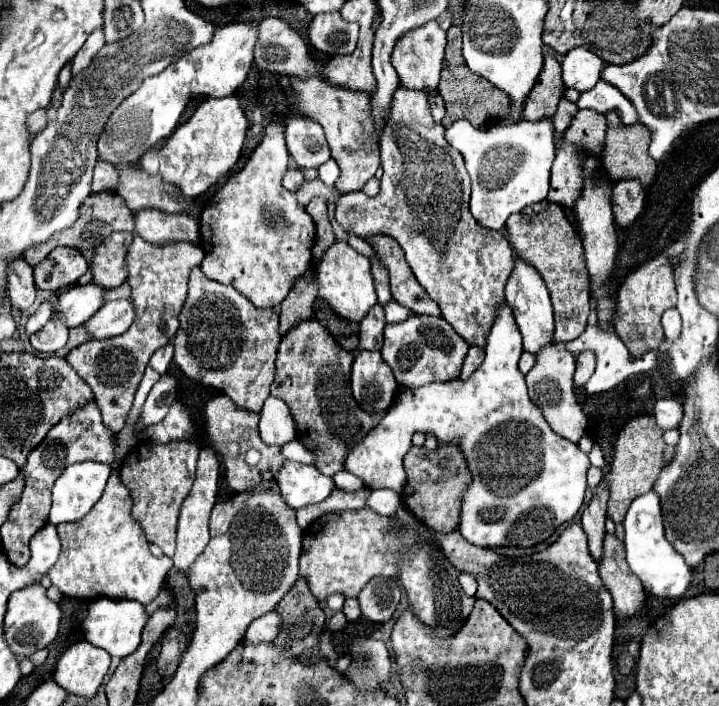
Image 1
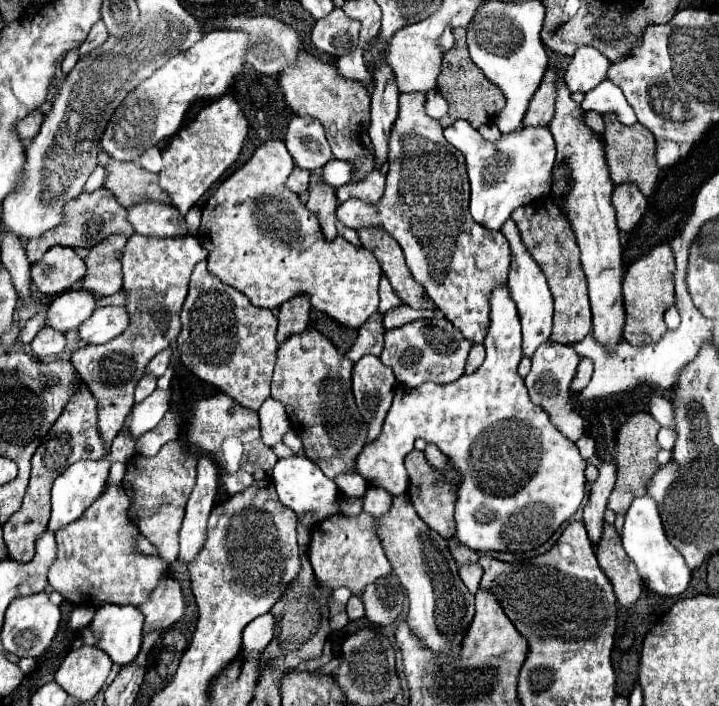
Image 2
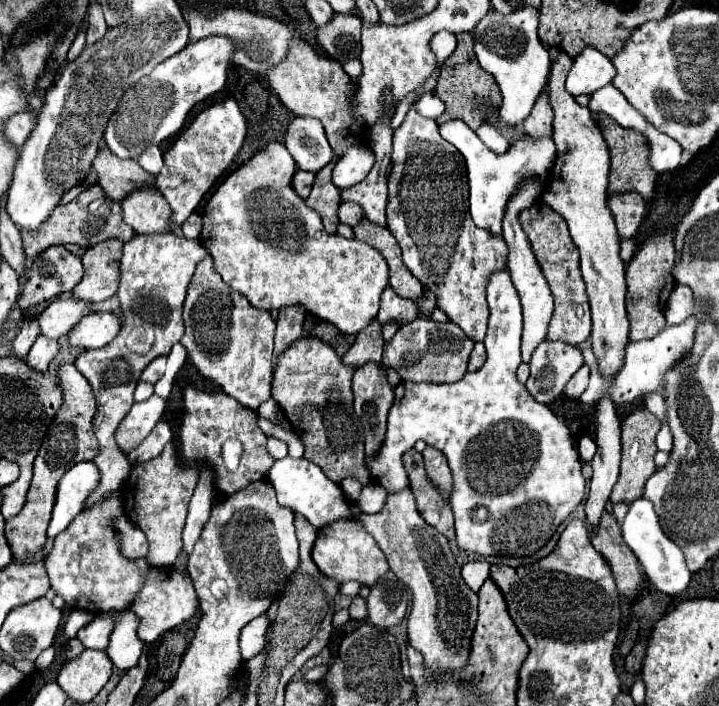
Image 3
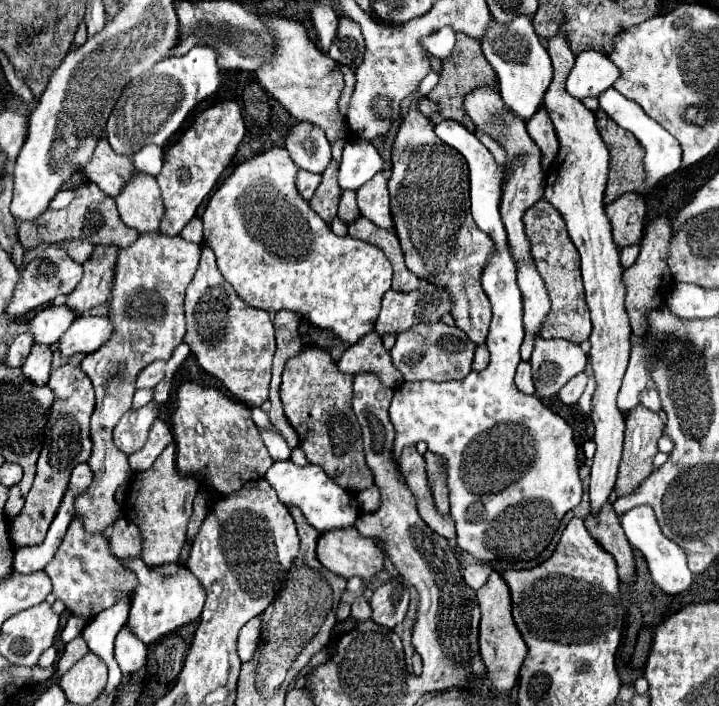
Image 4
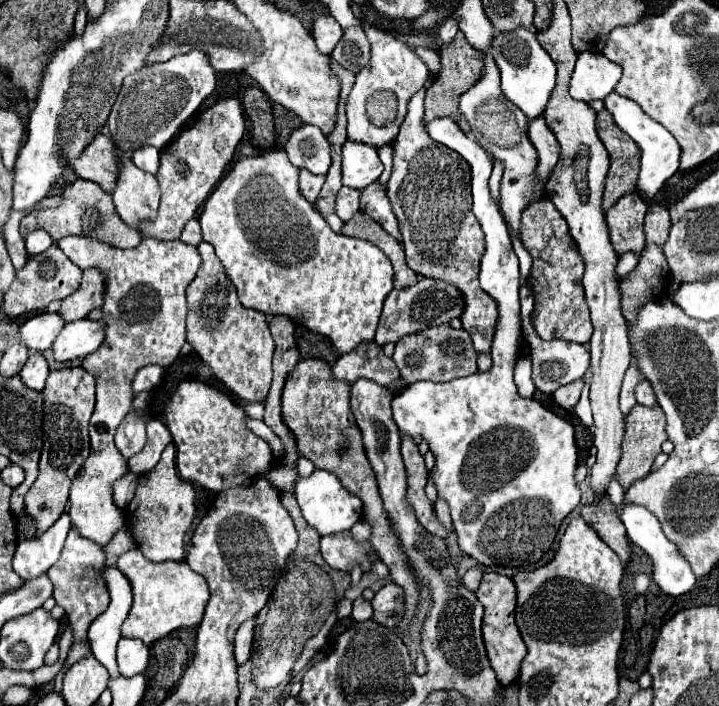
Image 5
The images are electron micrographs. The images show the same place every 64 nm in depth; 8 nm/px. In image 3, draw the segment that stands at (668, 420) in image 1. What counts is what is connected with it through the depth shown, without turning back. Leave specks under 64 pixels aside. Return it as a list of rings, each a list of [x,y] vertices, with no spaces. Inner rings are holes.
[[[652,392],[646,396],[646,408],[656,416],[660,418],[662,422],[666,422],[666,402],[664,398],[658,394],[658,392]]]

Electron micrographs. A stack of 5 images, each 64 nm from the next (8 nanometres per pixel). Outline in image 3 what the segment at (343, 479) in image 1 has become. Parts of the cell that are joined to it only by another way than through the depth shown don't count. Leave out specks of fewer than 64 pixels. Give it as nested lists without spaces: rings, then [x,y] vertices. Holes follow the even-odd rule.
[[[344,478],[344,482],[340,482],[340,486],[342,486],[344,494],[346,494],[352,502],[356,502],[356,500],[360,498],[360,492],[362,492],[362,488],[364,488],[364,486],[360,486],[360,482],[356,482],[356,478]]]

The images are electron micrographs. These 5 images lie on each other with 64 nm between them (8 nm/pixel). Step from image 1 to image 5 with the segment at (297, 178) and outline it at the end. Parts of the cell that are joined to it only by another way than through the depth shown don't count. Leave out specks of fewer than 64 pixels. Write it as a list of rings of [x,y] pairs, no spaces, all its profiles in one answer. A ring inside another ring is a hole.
[[[300,170],[300,194],[314,204],[314,200],[318,198],[318,192],[324,184],[324,176],[316,176],[308,170]]]

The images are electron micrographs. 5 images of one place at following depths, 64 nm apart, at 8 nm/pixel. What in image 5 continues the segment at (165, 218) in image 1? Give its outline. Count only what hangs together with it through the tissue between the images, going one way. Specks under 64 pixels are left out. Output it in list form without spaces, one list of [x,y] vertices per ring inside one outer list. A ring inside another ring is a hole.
[[[120,152],[122,170],[118,176],[118,184],[112,192],[116,212],[128,226],[138,226],[144,220],[156,218],[160,188],[152,174],[136,168],[130,158]]]

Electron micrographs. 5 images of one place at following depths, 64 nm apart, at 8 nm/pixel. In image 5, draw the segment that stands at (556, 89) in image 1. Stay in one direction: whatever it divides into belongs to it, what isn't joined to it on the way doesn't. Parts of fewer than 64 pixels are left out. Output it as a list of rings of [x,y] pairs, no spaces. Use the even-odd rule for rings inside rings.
[[[540,116],[538,120],[534,118],[528,124],[528,138],[538,150],[538,176],[540,176],[540,180],[546,182],[548,174],[552,172],[552,168],[558,162],[560,146],[556,142],[556,136],[552,134],[552,130],[548,130],[548,124],[544,122],[544,116]]]

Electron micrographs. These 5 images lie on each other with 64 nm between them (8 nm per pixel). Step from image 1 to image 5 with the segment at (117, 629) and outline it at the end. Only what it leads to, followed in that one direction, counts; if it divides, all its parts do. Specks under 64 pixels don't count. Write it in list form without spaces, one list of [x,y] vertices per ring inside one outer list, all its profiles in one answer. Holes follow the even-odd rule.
[[[120,638],[118,642],[118,668],[122,676],[136,676],[142,674],[148,666],[148,646],[142,640],[134,638]]]

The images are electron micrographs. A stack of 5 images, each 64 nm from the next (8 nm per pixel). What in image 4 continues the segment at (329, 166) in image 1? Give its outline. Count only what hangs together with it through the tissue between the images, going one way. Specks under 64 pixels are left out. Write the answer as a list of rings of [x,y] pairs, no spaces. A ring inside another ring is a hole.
[[[352,140],[344,146],[342,162],[338,168],[338,186],[342,190],[358,190],[382,168],[384,162],[370,142]]]

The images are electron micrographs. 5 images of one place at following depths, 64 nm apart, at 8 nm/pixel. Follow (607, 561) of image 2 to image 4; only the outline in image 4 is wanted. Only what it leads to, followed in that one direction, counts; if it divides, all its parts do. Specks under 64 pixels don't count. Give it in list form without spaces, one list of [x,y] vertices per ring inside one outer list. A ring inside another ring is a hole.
[[[604,504],[598,516],[588,514],[586,516],[586,528],[594,536],[594,540],[604,546],[612,554],[612,558],[618,564],[618,578],[622,584],[632,584],[636,576],[634,568],[634,552],[624,536],[624,530],[620,526],[620,518],[616,516],[612,504]]]

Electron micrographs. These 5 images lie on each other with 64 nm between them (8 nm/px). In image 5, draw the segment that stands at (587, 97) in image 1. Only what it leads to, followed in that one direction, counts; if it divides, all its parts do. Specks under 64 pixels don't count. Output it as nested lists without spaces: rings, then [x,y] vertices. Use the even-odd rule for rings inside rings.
[[[612,92],[612,94],[608,94],[608,98],[604,98],[604,106],[614,116],[616,124],[642,150],[642,170],[640,170],[640,180],[638,180],[638,192],[646,200],[654,198],[654,194],[662,188],[662,184],[680,168],[680,146],[678,146],[676,138],[662,124],[652,120],[648,114],[644,114],[644,110],[636,102],[632,102],[630,98],[624,98],[624,96]]]

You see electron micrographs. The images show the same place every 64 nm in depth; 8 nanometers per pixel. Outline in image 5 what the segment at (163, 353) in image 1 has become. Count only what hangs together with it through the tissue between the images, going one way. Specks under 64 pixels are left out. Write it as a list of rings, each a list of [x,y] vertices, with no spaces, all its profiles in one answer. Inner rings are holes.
[[[150,364],[150,366],[144,366],[136,372],[134,376],[134,382],[132,382],[132,388],[134,392],[142,392],[142,390],[154,390],[160,382],[162,382],[162,374],[164,374],[164,368],[162,366],[156,366],[156,364]]]

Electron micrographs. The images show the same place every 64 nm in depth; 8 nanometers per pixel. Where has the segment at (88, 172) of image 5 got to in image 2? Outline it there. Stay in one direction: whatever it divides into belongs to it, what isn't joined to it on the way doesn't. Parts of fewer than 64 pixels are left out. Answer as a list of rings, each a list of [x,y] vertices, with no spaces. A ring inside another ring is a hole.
[[[106,158],[104,166],[108,170],[106,188],[114,192],[122,206],[134,206],[136,202],[144,202],[144,198],[152,202],[168,202],[168,194],[160,190],[158,174],[144,170],[134,162],[118,162],[112,158]]]

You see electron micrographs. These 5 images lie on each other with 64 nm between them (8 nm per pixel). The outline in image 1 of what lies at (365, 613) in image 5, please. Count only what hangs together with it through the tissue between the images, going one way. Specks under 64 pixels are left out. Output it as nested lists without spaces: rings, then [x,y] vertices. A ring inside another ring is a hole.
[[[346,598],[342,612],[346,614],[346,618],[348,618],[348,620],[356,620],[356,618],[360,616],[360,606],[358,606],[358,600],[356,600],[356,598]]]

